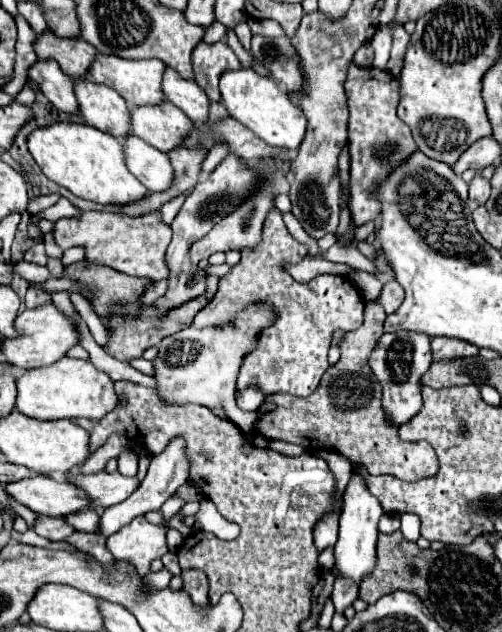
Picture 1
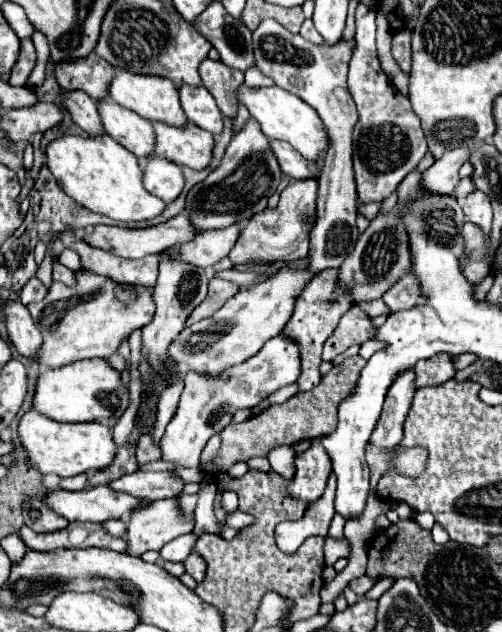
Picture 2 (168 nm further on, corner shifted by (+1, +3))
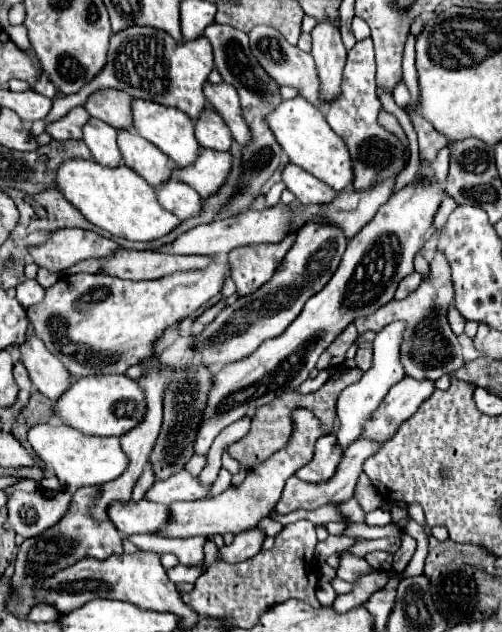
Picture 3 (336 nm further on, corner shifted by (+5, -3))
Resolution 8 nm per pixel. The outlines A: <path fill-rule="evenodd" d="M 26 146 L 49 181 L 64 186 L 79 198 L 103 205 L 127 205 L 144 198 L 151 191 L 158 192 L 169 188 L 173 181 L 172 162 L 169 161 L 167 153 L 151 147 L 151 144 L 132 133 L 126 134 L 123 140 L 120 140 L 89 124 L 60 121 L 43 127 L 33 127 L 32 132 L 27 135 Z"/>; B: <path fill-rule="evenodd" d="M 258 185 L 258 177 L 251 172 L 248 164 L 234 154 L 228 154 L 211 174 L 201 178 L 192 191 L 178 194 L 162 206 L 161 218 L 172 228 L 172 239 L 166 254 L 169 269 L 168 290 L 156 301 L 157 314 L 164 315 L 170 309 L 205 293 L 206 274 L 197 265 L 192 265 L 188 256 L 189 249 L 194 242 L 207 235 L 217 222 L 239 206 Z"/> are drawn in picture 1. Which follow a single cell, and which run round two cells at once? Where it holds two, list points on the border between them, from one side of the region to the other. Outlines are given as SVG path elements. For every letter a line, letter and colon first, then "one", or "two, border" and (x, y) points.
A: two, border (122, 140), (123, 159), (126, 167), (150, 191)
B: two, border (187, 194), (180, 210), (174, 216), (170, 225)

